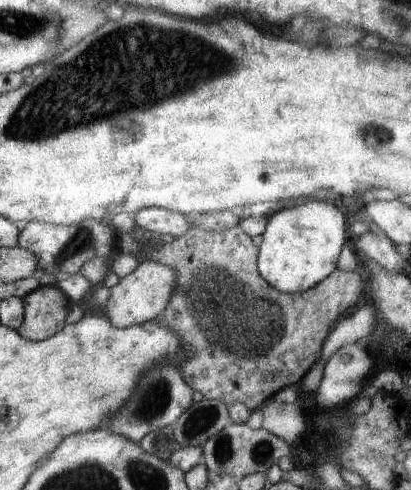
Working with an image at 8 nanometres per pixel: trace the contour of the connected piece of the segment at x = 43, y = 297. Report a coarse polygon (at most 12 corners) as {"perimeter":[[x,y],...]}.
{"perimeter":[[55,284],[22,298],[17,332],[42,341],[62,331],[72,303]]}

